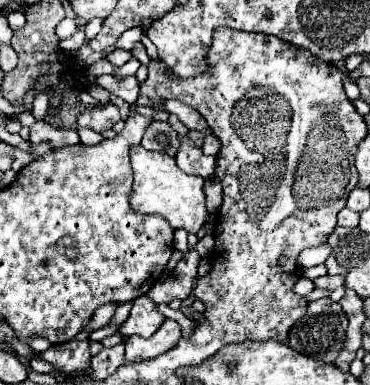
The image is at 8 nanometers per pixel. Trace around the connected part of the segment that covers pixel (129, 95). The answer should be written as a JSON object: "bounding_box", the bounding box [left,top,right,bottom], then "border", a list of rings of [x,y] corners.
{"bounding_box":[98,75,140,103],"border":[[[100,75],[98,77],[98,85],[102,85],[106,91],[116,93],[118,97],[122,97],[126,103],[134,103],[140,95],[140,83],[138,79],[132,77],[112,77],[112,75]]]}

